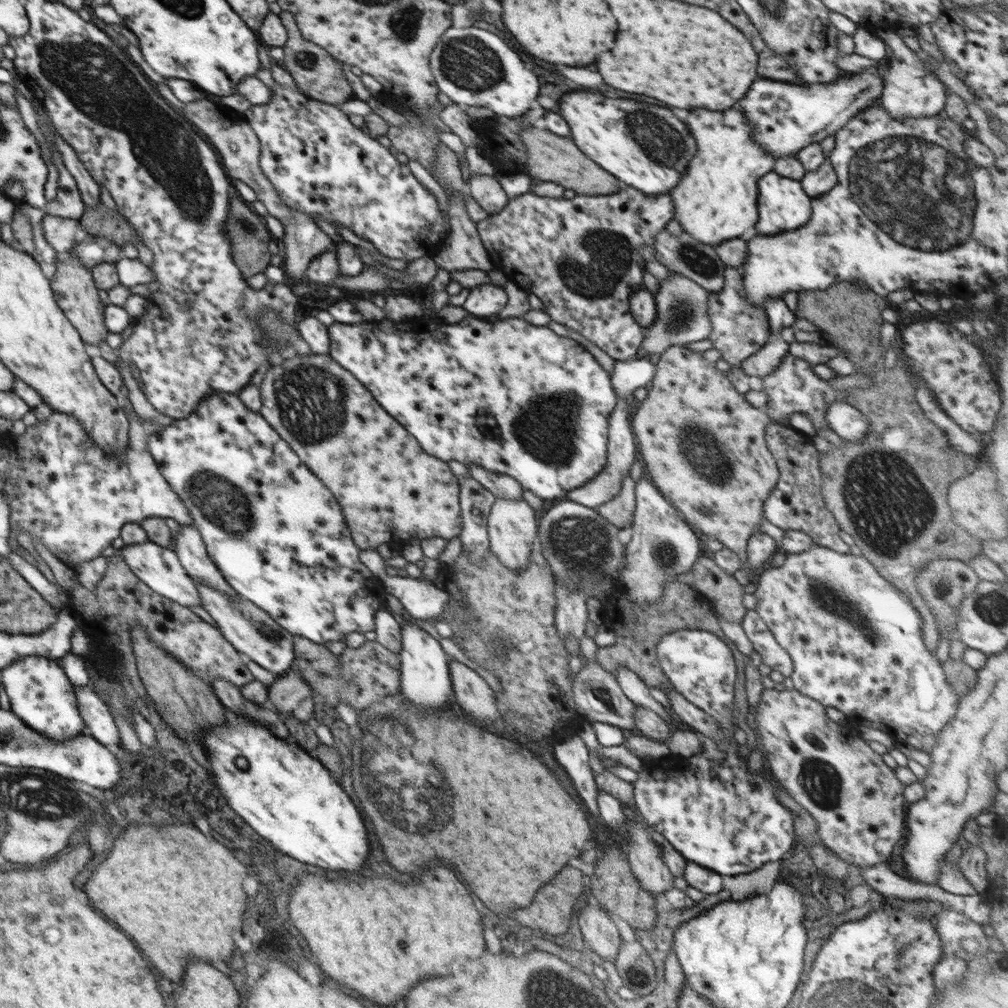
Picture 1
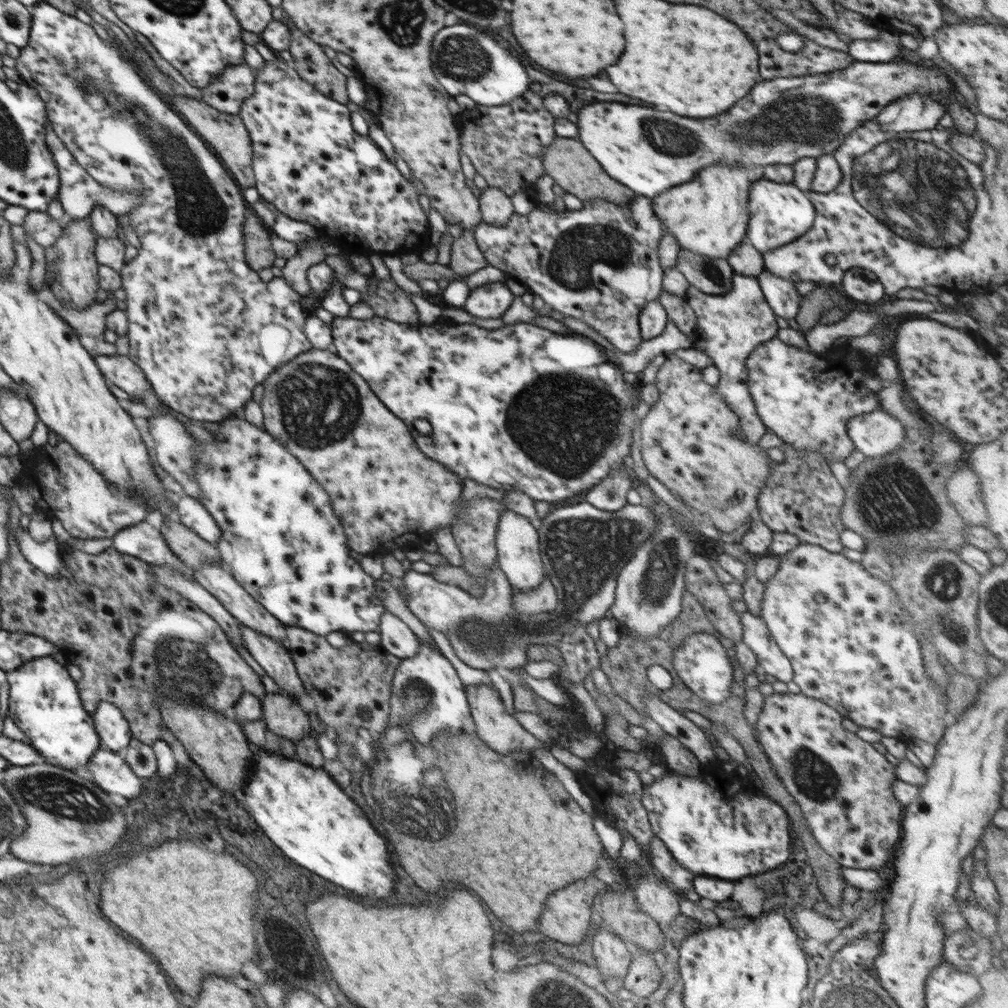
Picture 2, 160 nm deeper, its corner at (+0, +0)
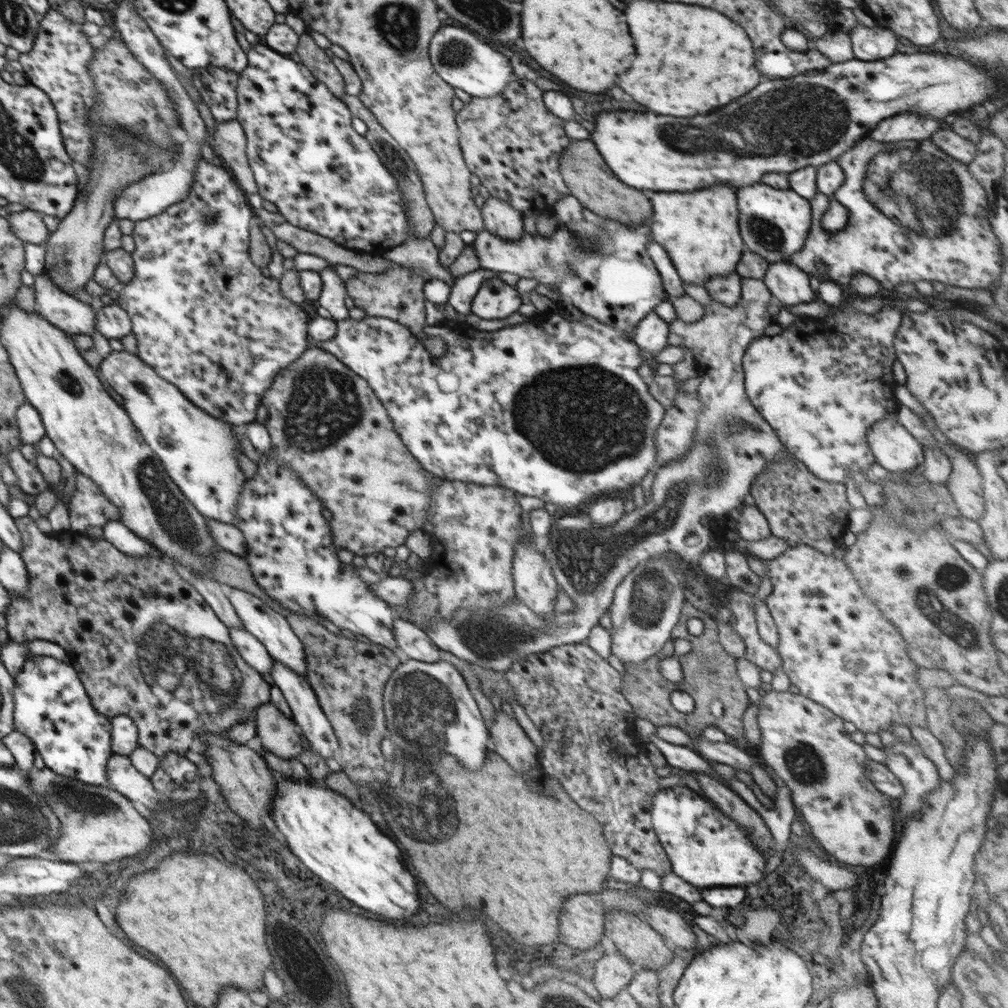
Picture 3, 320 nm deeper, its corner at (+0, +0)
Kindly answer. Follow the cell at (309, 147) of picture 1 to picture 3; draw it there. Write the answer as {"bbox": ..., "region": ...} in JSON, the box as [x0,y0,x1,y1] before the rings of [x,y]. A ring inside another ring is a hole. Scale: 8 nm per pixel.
{"bbox":[235,41,412,252],"region":[[[262,41],[251,45],[250,50],[247,52],[247,62],[246,68],[239,72],[237,82],[237,117],[235,119],[244,129],[247,138],[245,154],[248,157],[248,164],[252,169],[262,199],[272,202],[278,208],[278,213],[284,216],[290,224],[316,234],[322,234],[322,236],[330,238],[331,241],[342,246],[344,246],[346,236],[354,236],[354,238],[358,236],[358,238],[364,238],[368,244],[376,244],[378,250],[383,252],[397,247],[399,244],[404,243],[405,240],[412,238],[409,229],[409,218],[407,218],[405,206],[402,204],[402,193],[398,191],[397,180],[386,170],[385,164],[382,164],[382,161],[371,147],[369,140],[365,136],[356,133],[352,128],[352,116],[346,103],[336,97],[333,92],[330,92],[330,89],[323,82],[320,82],[304,64],[294,62],[288,56],[275,52]]]}

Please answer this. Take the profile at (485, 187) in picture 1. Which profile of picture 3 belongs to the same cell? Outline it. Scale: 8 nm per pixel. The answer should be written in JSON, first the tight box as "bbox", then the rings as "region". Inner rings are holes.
{"bbox":[481,198,525,240],"region":[[[488,198],[481,208],[485,229],[494,233],[498,238],[518,240],[525,233],[524,215],[514,210],[506,201]]]}

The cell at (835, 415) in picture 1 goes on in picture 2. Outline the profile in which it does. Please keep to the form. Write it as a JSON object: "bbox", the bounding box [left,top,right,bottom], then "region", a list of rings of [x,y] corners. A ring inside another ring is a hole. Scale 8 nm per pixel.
{"bbox":[846,408,905,458],"region":[[[881,408],[850,419],[846,434],[867,458],[884,457],[901,451],[905,446],[905,428],[897,418]]]}

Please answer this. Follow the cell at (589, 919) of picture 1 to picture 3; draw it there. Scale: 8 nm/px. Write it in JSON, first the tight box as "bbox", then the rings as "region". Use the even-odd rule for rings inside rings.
{"bbox":[592,951,636,999],"region":[[[618,951],[597,960],[592,981],[604,999],[612,999],[622,988],[630,987],[635,975],[636,968]]]}

